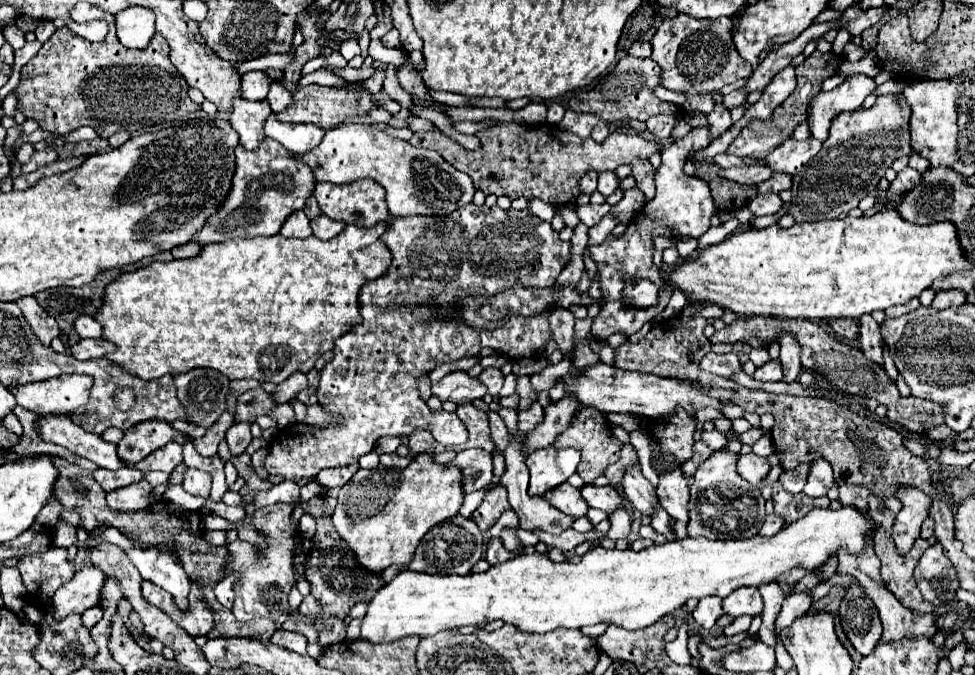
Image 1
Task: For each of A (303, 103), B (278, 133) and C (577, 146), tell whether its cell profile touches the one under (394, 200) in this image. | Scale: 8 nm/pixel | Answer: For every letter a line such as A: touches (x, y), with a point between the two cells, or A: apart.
A: touches (334, 126)
B: touches (315, 147)
C: touches (446, 161)

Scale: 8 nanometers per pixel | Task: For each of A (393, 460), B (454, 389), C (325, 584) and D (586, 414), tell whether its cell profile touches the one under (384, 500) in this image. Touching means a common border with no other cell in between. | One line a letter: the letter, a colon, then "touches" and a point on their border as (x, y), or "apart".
A: touches (396, 467)
B: apart
C: touches (347, 545)
D: apart

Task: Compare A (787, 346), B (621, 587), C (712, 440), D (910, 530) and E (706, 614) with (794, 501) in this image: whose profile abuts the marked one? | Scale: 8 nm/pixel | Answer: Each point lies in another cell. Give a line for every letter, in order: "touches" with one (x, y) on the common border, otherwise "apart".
A: apart
B: touches (805, 515)
C: apart
D: apart
E: apart

